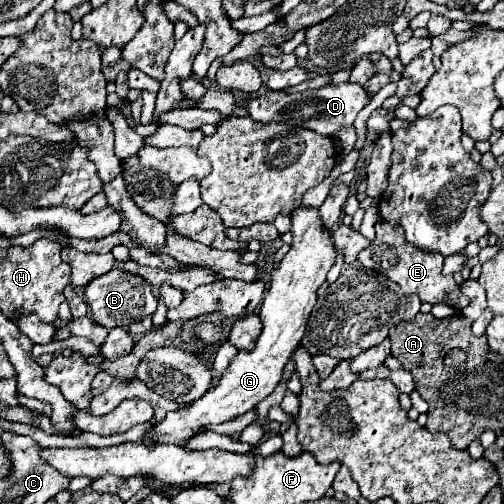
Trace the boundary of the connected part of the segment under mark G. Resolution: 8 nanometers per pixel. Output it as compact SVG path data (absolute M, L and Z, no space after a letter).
M298 207L292 213L292 235L294 241L290 245L290 251L272 271L272 283L260 307L262 333L256 341L256 347L250 353L238 351L236 359L232 359L228 371L222 375L216 387L208 389L190 407L182 407L182 411L168 413L164 421L154 423L154 437L144 439L144 443L152 445L162 441L162 443L182 445L206 425L224 423L238 415L244 415L274 391L276 381L280 381L282 377L284 365L288 363L294 347L304 337L304 327L316 303L316 291L326 281L326 273L330 271L336 259L332 237L322 229L318 209Z

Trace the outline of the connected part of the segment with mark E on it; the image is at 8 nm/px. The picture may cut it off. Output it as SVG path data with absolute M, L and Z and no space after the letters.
M378 221L376 239L370 243L370 247L366 247L358 255L358 261L366 269L380 271L382 275L386 275L388 279L398 283L400 289L404 291L404 295L416 293L422 303L432 303L432 305L444 303L444 305L452 305L456 309L463 309L469 303L468 298L460 293L460 288L454 283L452 275L442 275L444 257L440 253L428 253L428 251L422 251L422 249L410 245L404 239L404 229L400 229L400 225Z

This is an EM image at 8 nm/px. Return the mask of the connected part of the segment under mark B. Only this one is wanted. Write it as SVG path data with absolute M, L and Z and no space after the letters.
M112 269L102 277L96 277L88 283L86 287L86 303L90 307L90 315L92 319L102 325L102 327L126 327L130 323L136 323L144 317L152 317L158 301L152 295L152 287L148 283L144 283L144 279L136 277L136 275L128 275L120 269Z

